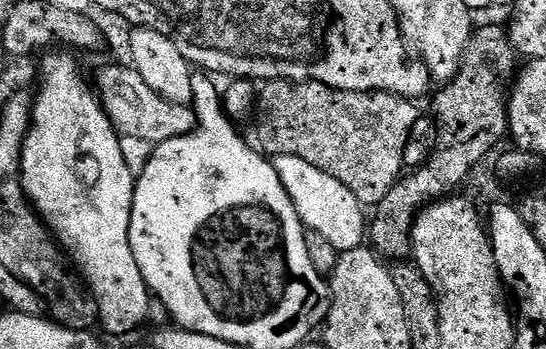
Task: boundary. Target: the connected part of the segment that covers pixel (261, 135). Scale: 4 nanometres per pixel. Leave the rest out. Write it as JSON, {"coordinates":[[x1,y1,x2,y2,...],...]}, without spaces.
{"coordinates":[[268,81,258,93,256,143,270,157,297,157,309,162,347,186,364,207,373,208,402,177,405,152,419,120,414,104,392,92,341,91,317,81]]}

